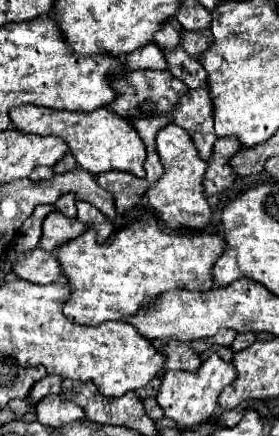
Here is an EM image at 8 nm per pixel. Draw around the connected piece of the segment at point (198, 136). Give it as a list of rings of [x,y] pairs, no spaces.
[[[208,89],[188,91],[188,95],[184,95],[180,105],[172,111],[172,121],[192,133],[200,157],[212,157],[218,137],[214,133],[214,103]]]

